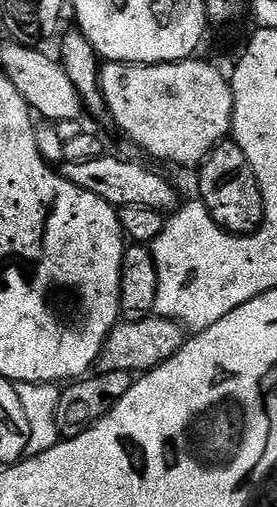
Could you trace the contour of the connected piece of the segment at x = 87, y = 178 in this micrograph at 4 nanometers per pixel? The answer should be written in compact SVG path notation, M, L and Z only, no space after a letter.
M104 156L84 162L63 162L61 173L73 184L85 188L85 192L93 192L93 196L101 196L101 200L116 208L125 204L145 204L145 208L174 212L181 205L178 188L165 175L158 174L157 171L150 170L139 162L130 162L127 158Z

